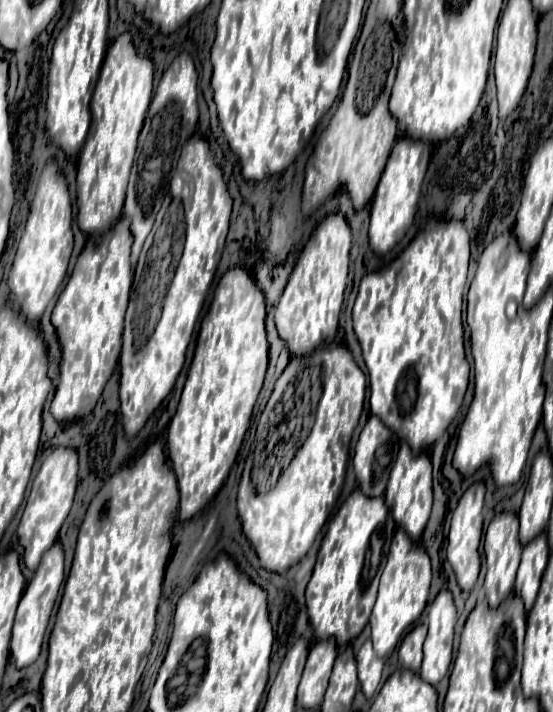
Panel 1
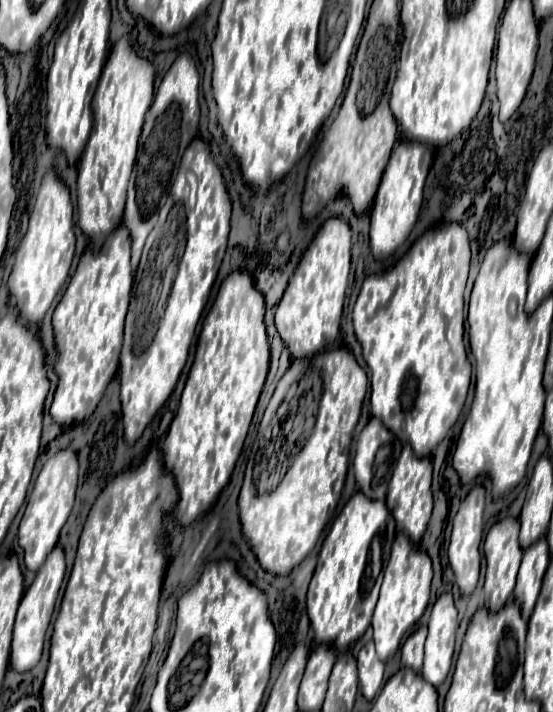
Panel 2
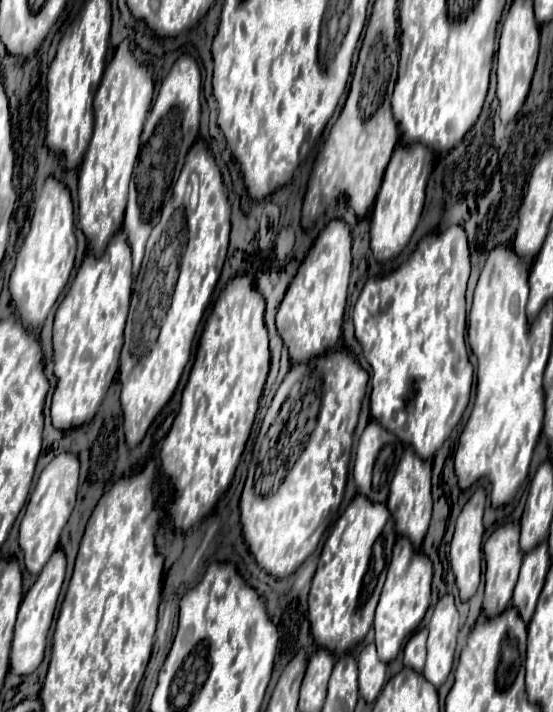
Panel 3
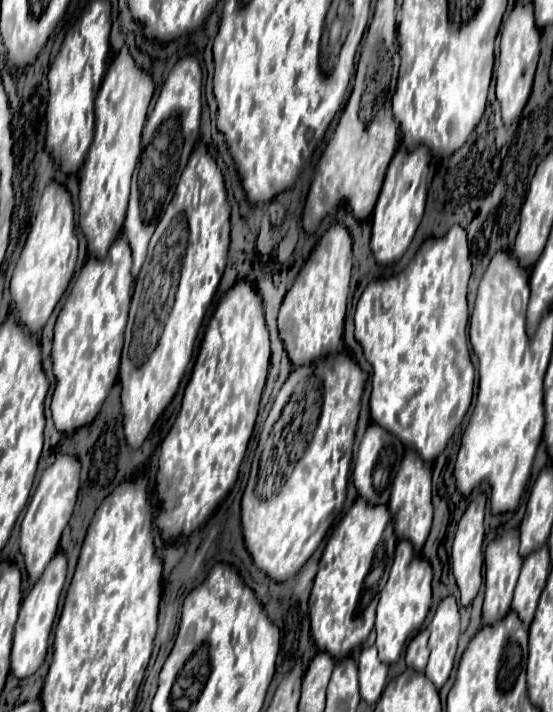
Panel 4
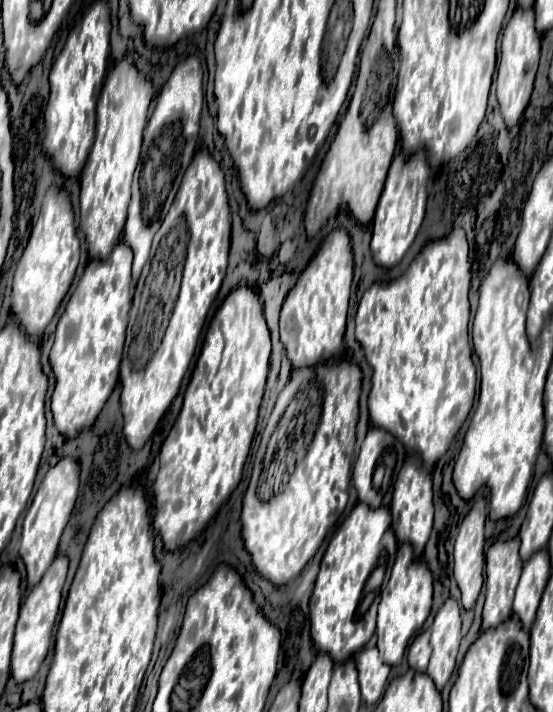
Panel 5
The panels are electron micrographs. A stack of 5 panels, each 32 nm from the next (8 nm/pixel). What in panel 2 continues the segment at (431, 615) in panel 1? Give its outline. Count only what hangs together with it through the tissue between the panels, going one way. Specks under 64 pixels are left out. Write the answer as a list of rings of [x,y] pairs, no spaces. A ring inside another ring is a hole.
[[[444,592],[432,606],[428,622],[428,638],[424,646],[422,678],[432,686],[442,684],[442,680],[450,672],[456,628],[458,628],[458,612],[452,594]]]

